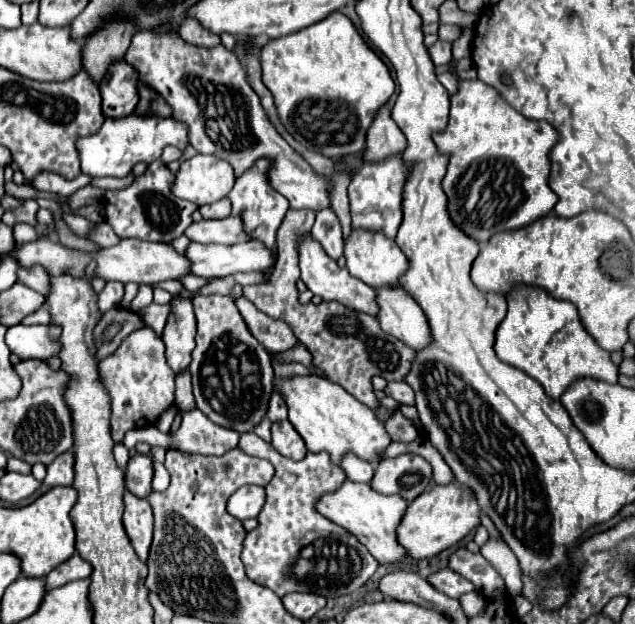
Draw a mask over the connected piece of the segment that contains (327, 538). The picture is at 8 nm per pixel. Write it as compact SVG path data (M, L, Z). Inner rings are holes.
M254 431L240 435L238 441L238 449L244 451L250 457L258 457L258 459L266 459L274 465L274 477L272 481L266 485L266 505L262 507L258 521L260 525L250 531L244 539L244 551L242 551L242 561L246 567L246 575L258 583L264 585L268 589L272 589L278 597L292 593L292 591L308 591L308 593L318 593L324 597L340 597L340 595L348 595L352 591L356 591L358 587L362 587L378 569L378 559L370 555L370 551L366 547L362 547L362 543L344 527L338 527L336 523L332 523L330 519L326 519L324 515L320 515L316 511L316 503L322 495L336 491L338 487L342 487L342 483L348 479L346 473L340 467L334 467L328 459L328 455L322 453L308 453L302 461L290 461L282 455L278 455L278 451L274 451L274 447L266 441L262 441Z

